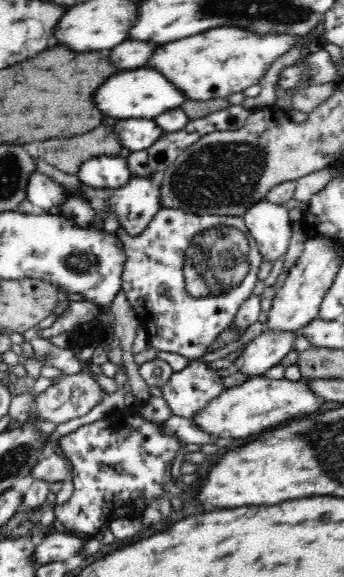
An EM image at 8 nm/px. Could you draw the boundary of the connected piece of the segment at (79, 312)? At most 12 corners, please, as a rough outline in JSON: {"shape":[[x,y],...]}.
{"shape":[[85,300],[69,302],[65,312],[39,334],[48,339],[93,321],[97,308]]}

